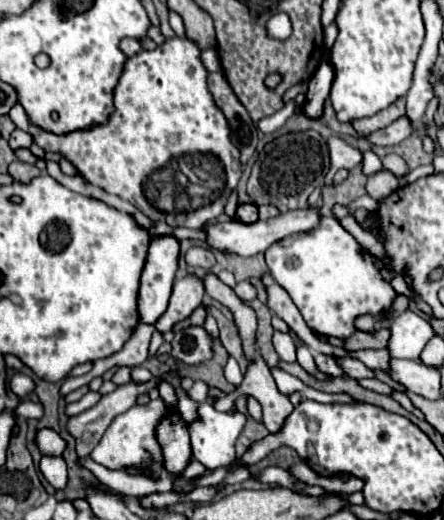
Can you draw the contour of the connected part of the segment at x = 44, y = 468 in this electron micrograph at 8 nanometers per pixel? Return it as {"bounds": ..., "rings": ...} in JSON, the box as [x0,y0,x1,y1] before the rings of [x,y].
{"bounds":[39,457,65,489],"rings":[[[43,457],[41,465],[39,465],[41,473],[45,475],[45,479],[55,487],[55,489],[65,489],[65,461],[63,457]]]}

